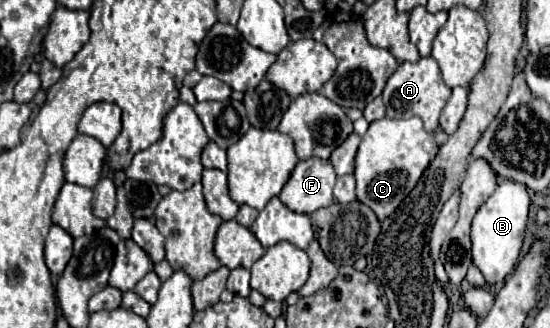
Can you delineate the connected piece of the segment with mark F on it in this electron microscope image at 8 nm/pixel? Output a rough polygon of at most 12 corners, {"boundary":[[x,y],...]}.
{"boundary":[[306,159],[292,171],[280,201],[312,215],[334,203],[336,173]]}

